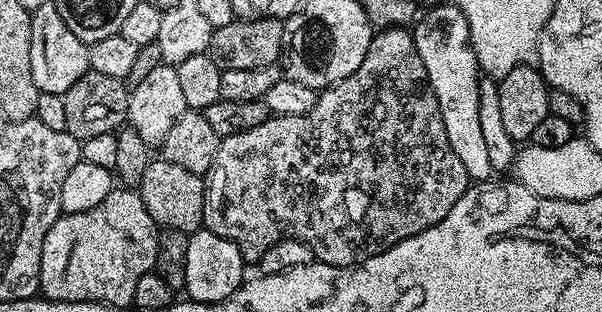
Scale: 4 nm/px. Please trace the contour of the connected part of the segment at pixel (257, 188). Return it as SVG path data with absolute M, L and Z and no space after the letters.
M389 26L380 29L372 37L369 52L365 52L365 60L361 60L361 68L345 80L328 86L316 97L313 108L301 116L269 116L265 124L257 124L257 128L249 128L245 132L237 132L228 138L220 138L217 156L213 156L213 164L209 171L209 181L205 186L205 212L203 226L217 232L217 236L225 236L243 254L247 264L258 263L259 257L273 244L286 238L301 240L309 244L315 253L315 261L330 266L361 266L373 256L393 248L393 244L401 244L401 240L409 240L409 236L417 236L417 232L425 232L425 228L433 228L447 213L457 200L466 192L469 179L465 172L465 164L457 157L457 152L449 148L449 136L445 136L445 120L441 120L441 108L437 104L437 96L429 84L429 76L425 72L425 64L421 64L421 56L417 53L417 44L410 29L402 26Z

